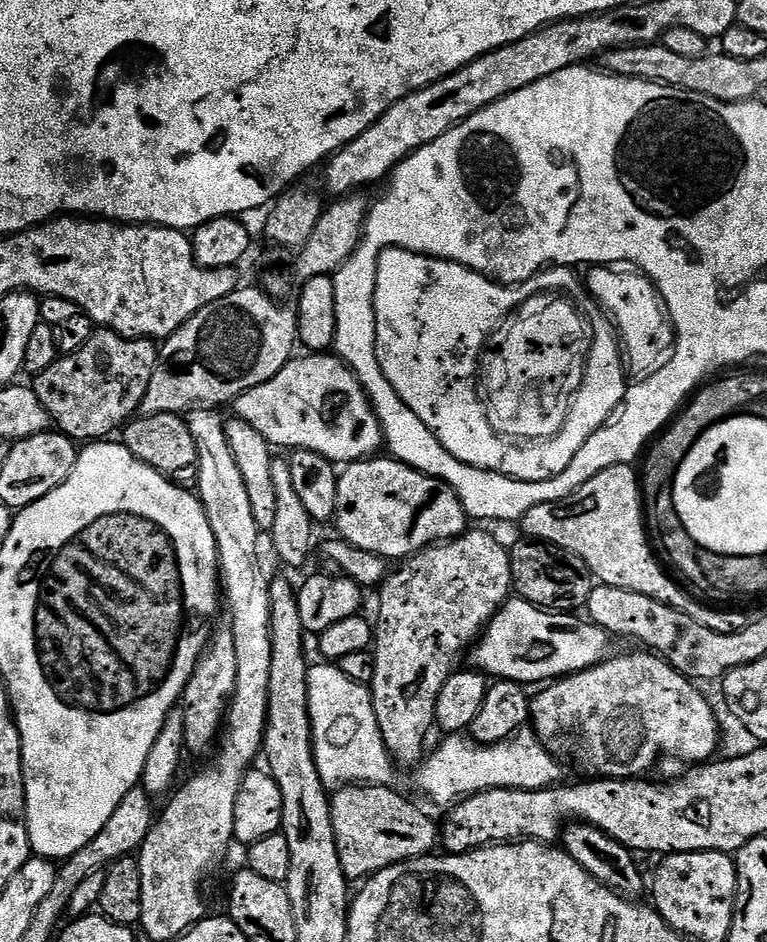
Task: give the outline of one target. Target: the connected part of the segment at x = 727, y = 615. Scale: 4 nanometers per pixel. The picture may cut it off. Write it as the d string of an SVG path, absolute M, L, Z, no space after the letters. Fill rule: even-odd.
M631 464L610 466L610 470L602 470L602 474L594 474L590 482L586 482L574 494L562 498L558 502L542 502L542 506L534 506L534 510L526 510L526 514L518 521L523 535L530 540L539 540L542 544L553 544L562 550L570 550L570 554L578 554L586 562L593 577L599 583L618 586L622 590L634 590L634 594L646 594L646 598L654 598L654 602L662 602L674 610L682 610L694 622L702 622L702 626L710 626L710 630L718 630L718 634L730 634L742 630L750 623L749 617L742 613L723 612L720 608L711 608L708 604L699 604L692 596L687 596L666 573L660 569L652 548L648 545L646 528L646 512L642 507L642 489L637 469Z

